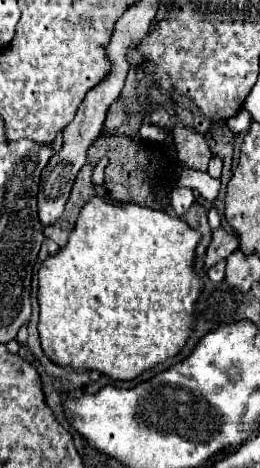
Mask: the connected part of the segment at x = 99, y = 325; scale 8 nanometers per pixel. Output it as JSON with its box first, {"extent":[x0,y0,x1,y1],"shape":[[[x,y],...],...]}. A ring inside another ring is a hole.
{"extent":[38,196,204,380],"shape":[[[94,196],[88,206],[84,206],[80,210],[80,216],[76,220],[76,226],[70,234],[68,244],[58,250],[58,254],[48,256],[44,260],[44,264],[40,266],[38,272],[38,304],[40,304],[40,324],[38,324],[38,332],[40,332],[40,340],[42,340],[42,350],[44,354],[58,366],[62,368],[72,368],[72,370],[98,370],[106,376],[110,376],[112,380],[134,380],[138,378],[142,372],[148,372],[150,368],[154,368],[156,364],[180,354],[180,350],[186,346],[192,330],[196,328],[194,324],[194,308],[196,308],[196,300],[202,294],[204,288],[204,280],[200,276],[194,274],[194,252],[196,246],[200,242],[200,234],[196,230],[192,230],[184,220],[180,220],[178,216],[160,212],[160,210],[152,210],[152,208],[144,208],[144,206],[136,206],[136,204],[120,204],[120,202],[112,202],[100,196]]]}

